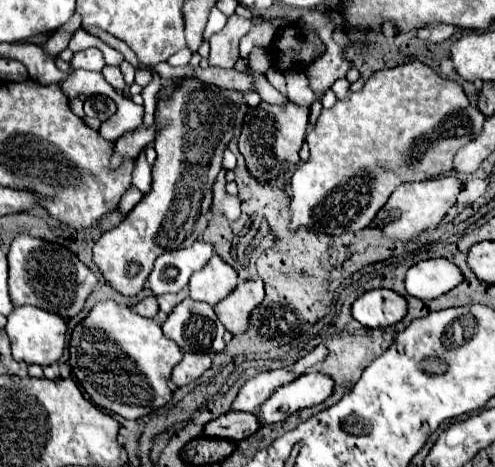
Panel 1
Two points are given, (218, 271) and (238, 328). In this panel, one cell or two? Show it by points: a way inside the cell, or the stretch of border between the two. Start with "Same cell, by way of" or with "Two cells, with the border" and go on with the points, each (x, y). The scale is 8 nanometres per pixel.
Two cells, with the border (214, 307), (236, 289), (240, 280)

